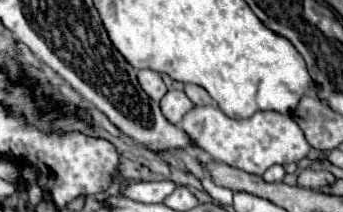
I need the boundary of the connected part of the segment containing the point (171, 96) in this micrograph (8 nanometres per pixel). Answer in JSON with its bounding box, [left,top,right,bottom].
[160,90,194,124]

